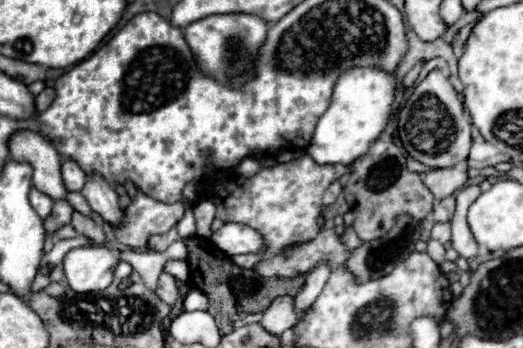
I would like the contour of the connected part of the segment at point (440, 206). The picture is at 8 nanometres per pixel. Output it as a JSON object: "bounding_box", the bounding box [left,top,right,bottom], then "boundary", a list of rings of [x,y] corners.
{"bounding_box":[432,197,456,223],"boundary":[[[446,197],[444,201],[436,201],[434,203],[434,211],[432,211],[432,219],[434,221],[440,221],[440,223],[450,223],[452,217],[454,217],[454,211],[456,211],[456,201],[454,197]]]}

